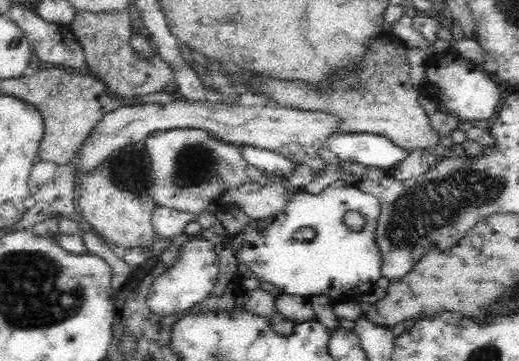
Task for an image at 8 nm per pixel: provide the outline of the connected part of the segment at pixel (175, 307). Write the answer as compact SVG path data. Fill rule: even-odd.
M207 239L190 241L182 246L176 263L151 280L148 307L155 314L167 314L167 316L193 308L207 296L207 292L213 290L218 270L219 261L215 257L213 243L209 243Z

